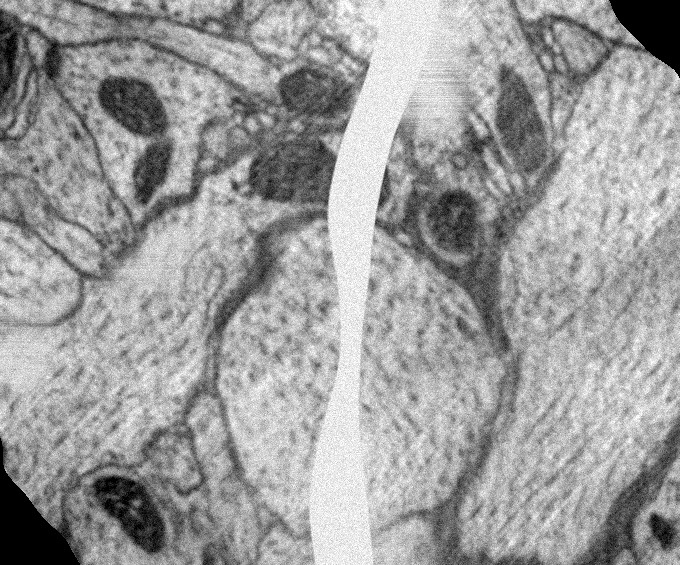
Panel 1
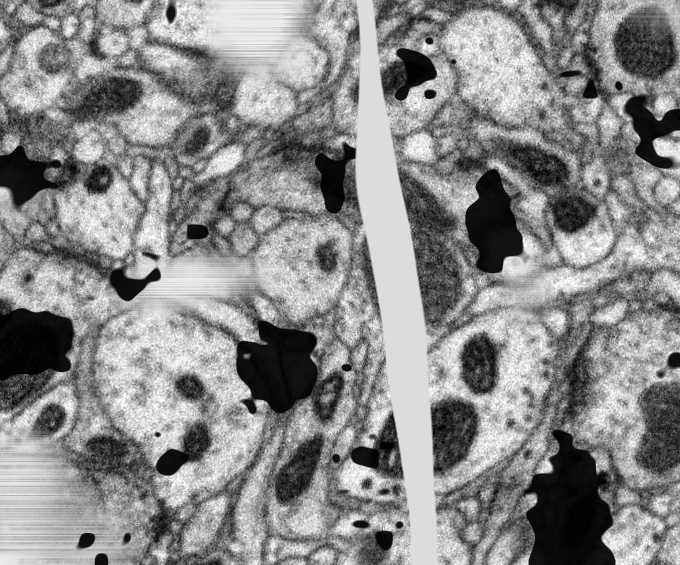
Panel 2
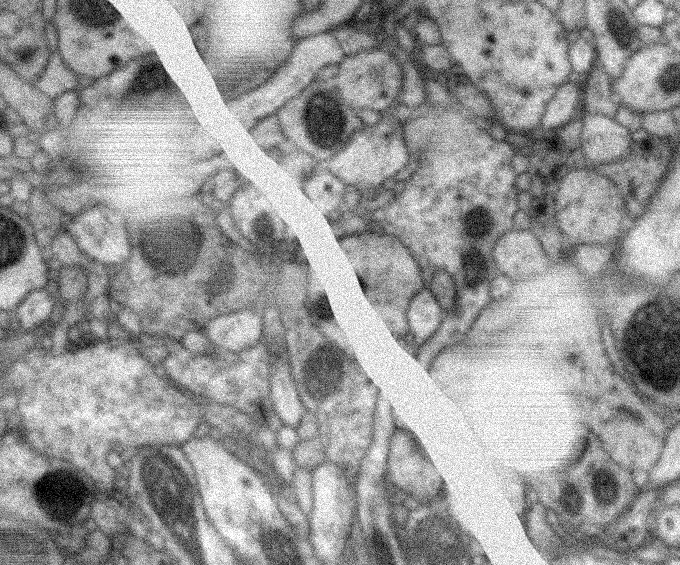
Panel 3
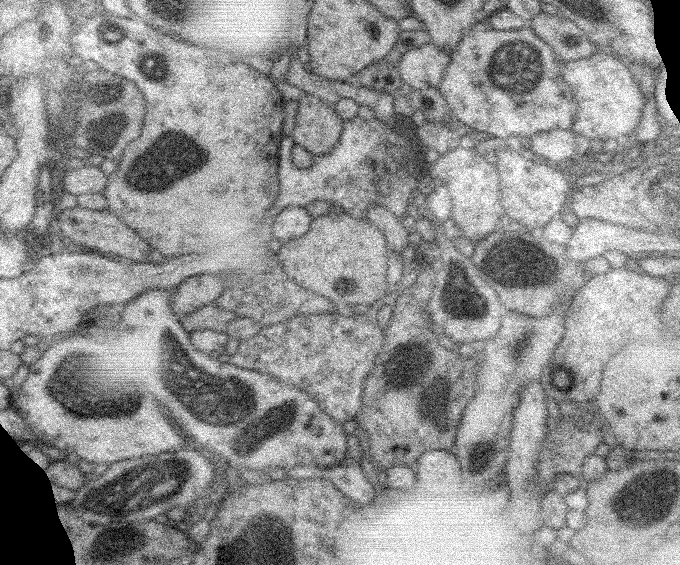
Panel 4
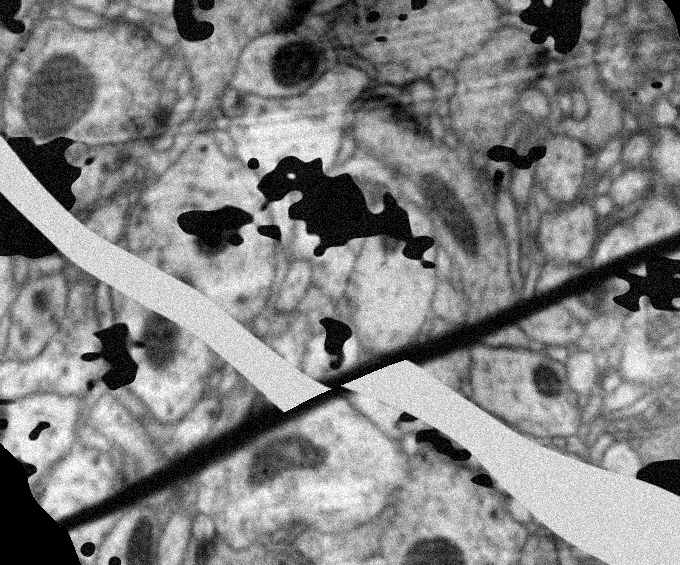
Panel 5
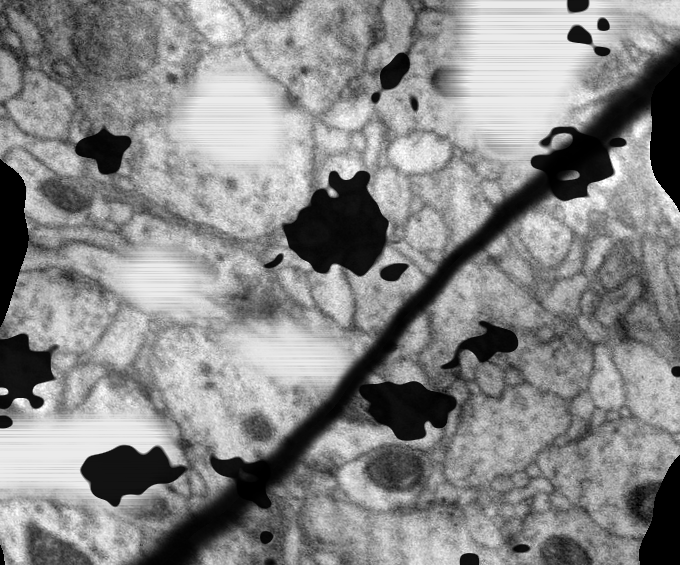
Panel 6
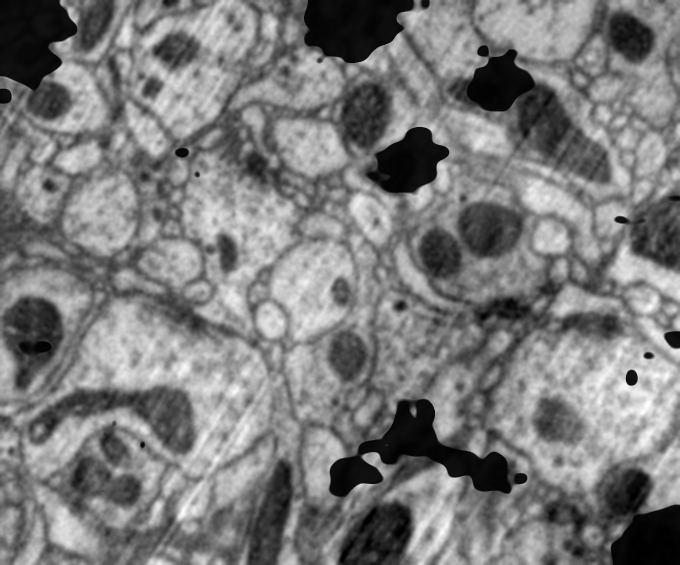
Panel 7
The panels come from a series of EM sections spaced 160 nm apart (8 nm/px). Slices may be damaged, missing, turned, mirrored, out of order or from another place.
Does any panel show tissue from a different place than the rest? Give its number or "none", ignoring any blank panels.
1

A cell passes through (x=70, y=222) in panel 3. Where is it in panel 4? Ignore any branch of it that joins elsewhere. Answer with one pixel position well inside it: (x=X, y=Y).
(x=437, y=472)

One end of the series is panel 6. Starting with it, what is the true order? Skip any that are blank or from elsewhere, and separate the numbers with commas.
6, 5, 2, 4, 7, 3

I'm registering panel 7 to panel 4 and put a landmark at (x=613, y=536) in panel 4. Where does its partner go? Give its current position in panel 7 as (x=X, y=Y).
(x=655, y=84)

